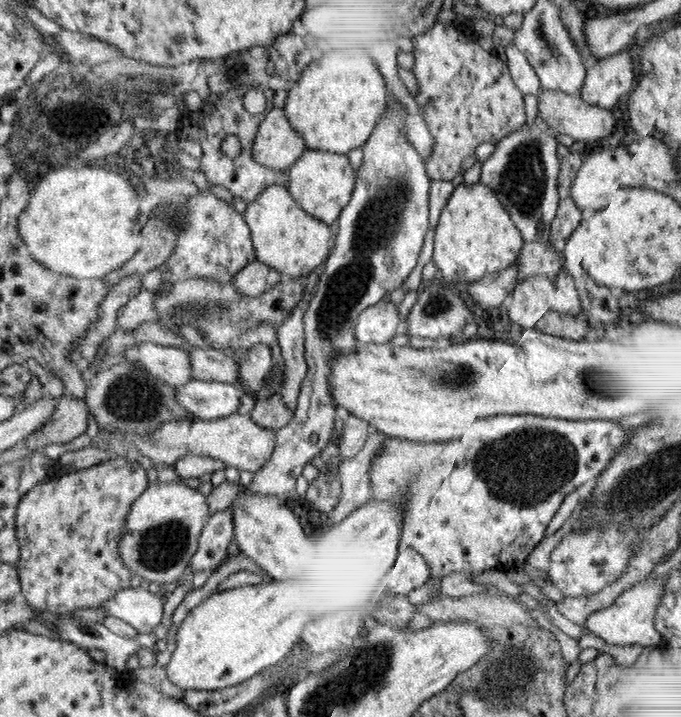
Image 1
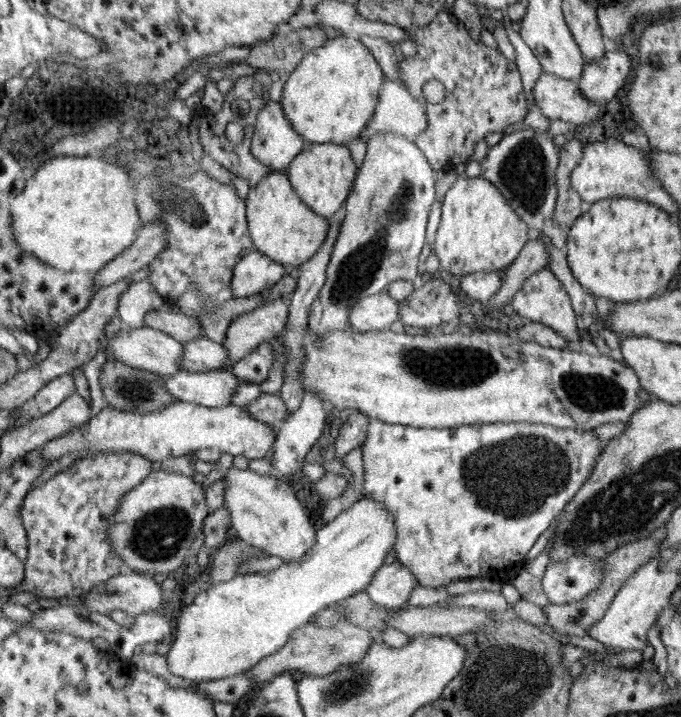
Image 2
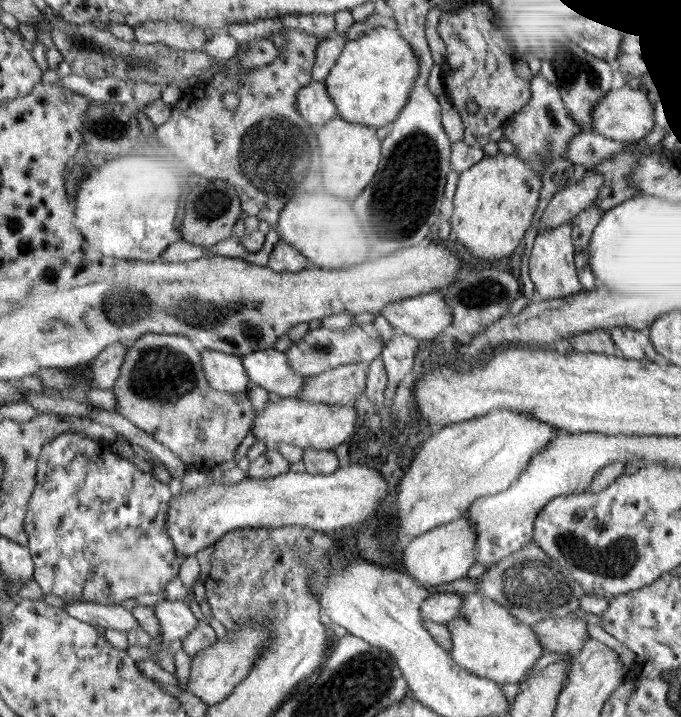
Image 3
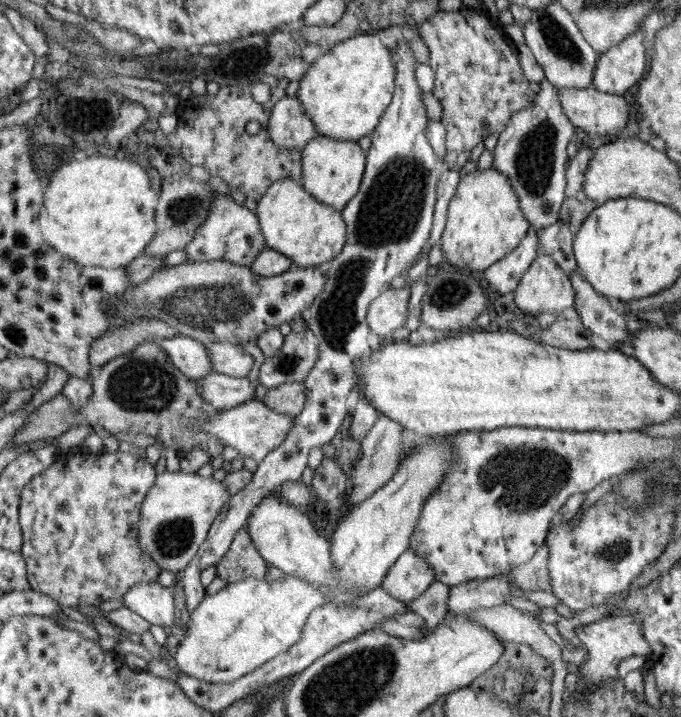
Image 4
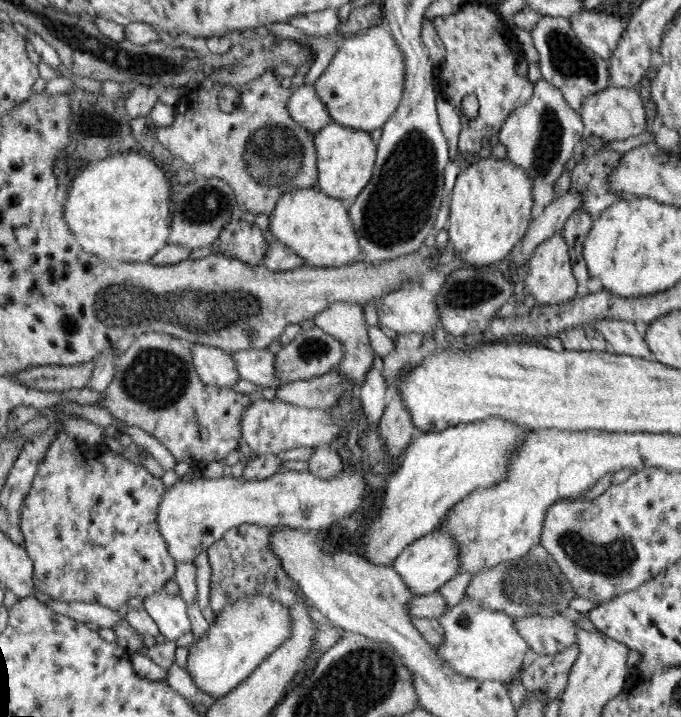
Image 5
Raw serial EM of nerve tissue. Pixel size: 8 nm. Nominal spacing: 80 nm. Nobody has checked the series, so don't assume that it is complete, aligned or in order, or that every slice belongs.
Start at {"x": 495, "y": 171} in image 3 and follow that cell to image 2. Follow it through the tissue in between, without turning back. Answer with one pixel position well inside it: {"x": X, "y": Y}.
{"x": 479, "y": 233}

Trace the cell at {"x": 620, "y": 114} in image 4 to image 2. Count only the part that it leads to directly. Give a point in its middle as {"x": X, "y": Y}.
{"x": 558, "y": 99}

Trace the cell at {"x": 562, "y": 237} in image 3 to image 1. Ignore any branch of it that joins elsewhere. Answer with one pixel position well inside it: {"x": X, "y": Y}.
{"x": 537, "y": 301}

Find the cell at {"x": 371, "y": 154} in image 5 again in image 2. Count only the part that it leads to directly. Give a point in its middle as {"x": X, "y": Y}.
{"x": 324, "y": 176}

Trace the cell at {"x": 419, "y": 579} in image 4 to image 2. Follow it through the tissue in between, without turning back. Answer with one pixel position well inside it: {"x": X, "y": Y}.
{"x": 393, "y": 584}

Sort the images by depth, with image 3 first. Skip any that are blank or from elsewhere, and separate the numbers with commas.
3, 5, 4, 1, 2

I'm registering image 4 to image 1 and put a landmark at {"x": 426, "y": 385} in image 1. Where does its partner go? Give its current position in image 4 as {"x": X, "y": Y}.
{"x": 431, "y": 375}

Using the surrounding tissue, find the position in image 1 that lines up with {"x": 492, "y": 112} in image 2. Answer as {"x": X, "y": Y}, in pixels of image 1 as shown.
{"x": 487, "y": 122}

